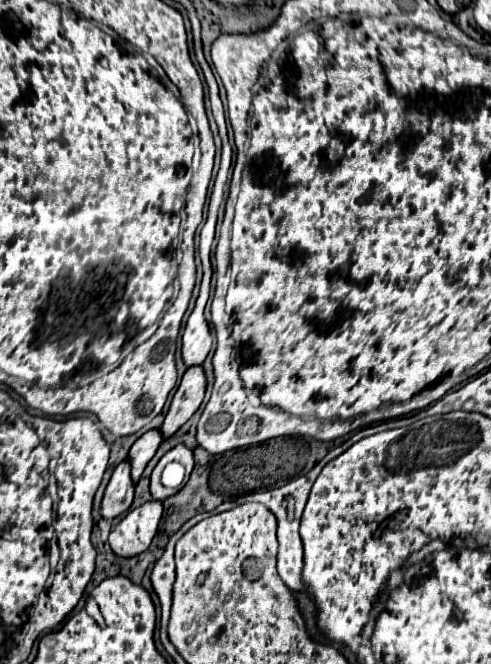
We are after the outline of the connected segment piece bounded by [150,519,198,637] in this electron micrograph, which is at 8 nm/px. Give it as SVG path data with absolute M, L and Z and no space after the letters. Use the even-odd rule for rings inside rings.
M196 519L188 521L174 537L170 537L168 545L166 545L166 551L164 555L156 561L154 569L152 569L152 587L154 591L158 593L160 597L160 605L162 605L162 613L160 613L160 635L168 637L168 619L170 619L170 607L172 607L172 585L174 585L174 579L176 579L176 567L174 567L174 545L176 545L176 539L188 531L194 523L198 523Z

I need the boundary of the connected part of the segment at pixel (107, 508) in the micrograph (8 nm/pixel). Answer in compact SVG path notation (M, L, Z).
M128 459L114 469L102 499L102 517L114 519L130 509L134 499L134 481L130 477L130 469L132 465Z

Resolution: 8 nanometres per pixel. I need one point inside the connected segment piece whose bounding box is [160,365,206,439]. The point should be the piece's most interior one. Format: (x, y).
(188, 397)

